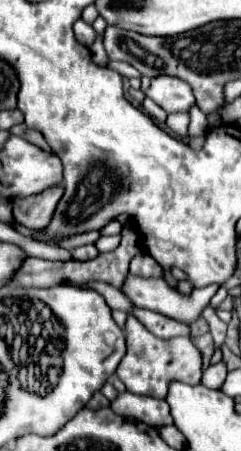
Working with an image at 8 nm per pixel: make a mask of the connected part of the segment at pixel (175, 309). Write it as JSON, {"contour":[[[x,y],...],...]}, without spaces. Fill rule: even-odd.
{"contour":[[[129,275],[123,285],[123,293],[135,303],[135,307],[157,311],[187,325],[197,321],[217,289],[219,285],[209,285],[193,289],[189,295],[185,295],[167,285],[165,279],[141,279],[135,275]]]}

